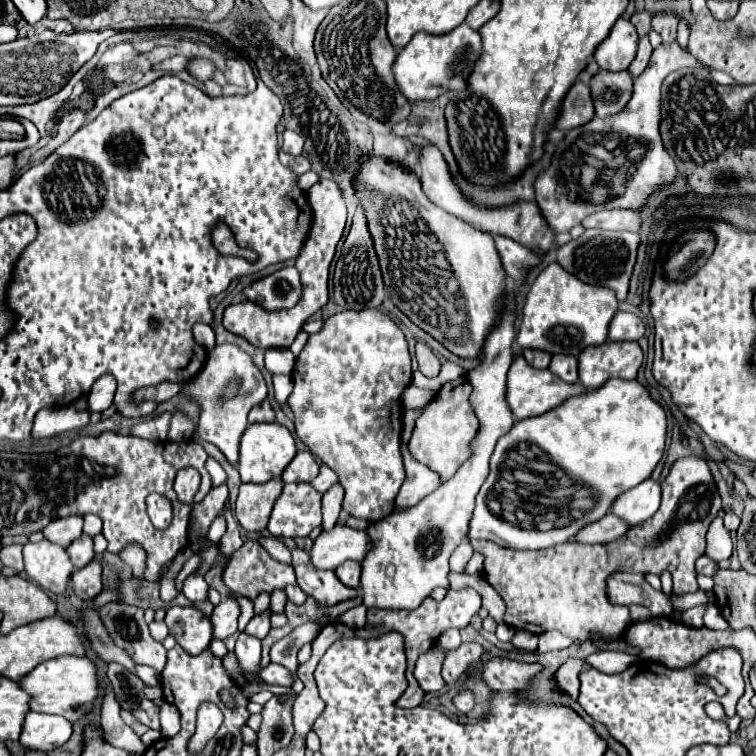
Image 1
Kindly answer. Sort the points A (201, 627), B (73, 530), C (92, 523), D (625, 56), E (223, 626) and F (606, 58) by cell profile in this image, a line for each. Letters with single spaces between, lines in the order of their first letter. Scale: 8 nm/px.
A
B
C
D F
E

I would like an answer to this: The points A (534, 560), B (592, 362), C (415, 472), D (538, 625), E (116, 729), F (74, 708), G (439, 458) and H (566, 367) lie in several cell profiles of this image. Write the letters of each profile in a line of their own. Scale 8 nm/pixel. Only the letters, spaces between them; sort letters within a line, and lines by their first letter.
A D
B
C
E
F
G
H

